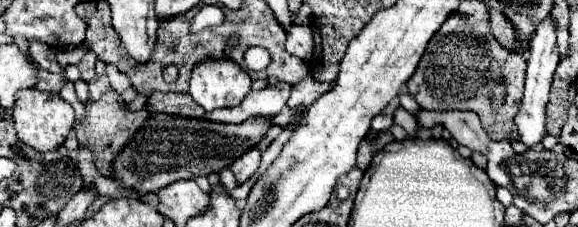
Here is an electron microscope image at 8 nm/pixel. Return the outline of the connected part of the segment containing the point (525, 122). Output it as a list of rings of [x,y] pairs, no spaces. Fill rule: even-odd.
[[[548,17],[540,27],[536,29],[536,35],[530,43],[528,49],[528,69],[526,69],[526,85],[524,85],[524,97],[520,101],[520,111],[514,117],[520,141],[528,149],[536,149],[542,139],[546,137],[546,105],[548,105],[548,95],[550,95],[550,85],[552,77],[556,71],[560,57],[558,57],[558,47],[556,47],[556,35],[554,35],[554,21]]]

